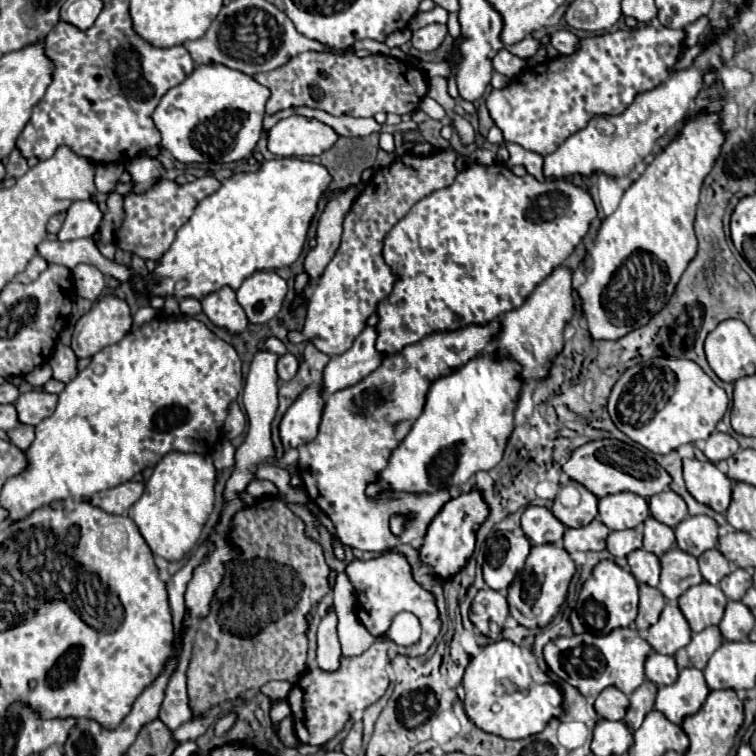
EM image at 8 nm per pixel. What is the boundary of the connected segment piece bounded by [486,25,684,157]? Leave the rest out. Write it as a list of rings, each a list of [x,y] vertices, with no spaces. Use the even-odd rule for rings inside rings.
[[[640,25],[580,39],[580,45],[572,55],[560,55],[526,67],[524,73],[512,79],[504,89],[492,89],[486,107],[506,143],[518,143],[542,157],[550,155],[572,133],[584,127],[584,117],[620,115],[638,93],[664,83],[682,53],[682,39],[682,31],[664,25]]]

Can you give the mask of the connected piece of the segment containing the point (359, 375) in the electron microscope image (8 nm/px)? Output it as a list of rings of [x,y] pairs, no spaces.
[[[366,327],[346,353],[330,357],[322,371],[322,393],[336,393],[340,389],[352,387],[376,371],[384,355],[376,351],[374,343],[376,329]]]

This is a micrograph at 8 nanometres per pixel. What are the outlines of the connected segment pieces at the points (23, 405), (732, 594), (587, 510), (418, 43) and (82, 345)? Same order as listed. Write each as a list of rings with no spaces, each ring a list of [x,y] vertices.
[[[44,391],[22,393],[16,401],[18,417],[26,425],[38,425],[44,417],[52,415],[52,411],[56,409],[56,403],[58,403],[58,395],[52,395],[52,393],[44,393]]]
[[[734,569],[720,581],[720,589],[724,591],[724,595],[734,601],[740,601],[748,587],[752,587],[752,575],[746,569]]]
[[[570,481],[570,483],[572,483],[572,485],[580,491],[580,495],[582,495],[580,505],[574,507],[574,509],[568,509],[568,507],[564,507],[564,505],[556,499],[556,501],[554,501],[554,507],[552,507],[552,513],[554,513],[566,527],[584,527],[584,525],[588,525],[588,523],[598,515],[598,507],[596,507],[598,497],[592,495],[584,485],[576,483],[576,481]]]
[[[426,25],[418,31],[412,33],[412,45],[418,49],[418,51],[434,51],[440,47],[440,43],[444,41],[448,29],[446,25]]]
[[[102,295],[92,309],[82,315],[74,327],[72,349],[82,357],[92,357],[96,351],[118,343],[132,325],[130,309],[124,299],[116,295]]]

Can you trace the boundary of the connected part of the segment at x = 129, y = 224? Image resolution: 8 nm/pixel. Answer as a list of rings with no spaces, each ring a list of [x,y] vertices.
[[[200,177],[192,183],[184,183],[178,185],[176,181],[160,181],[154,189],[136,195],[136,193],[128,193],[124,197],[124,211],[126,211],[126,219],[124,225],[120,227],[116,245],[122,251],[130,251],[142,259],[152,259],[158,261],[160,255],[164,255],[164,251],[168,251],[168,247],[172,245],[176,231],[190,219],[196,203],[200,203],[200,199],[216,193],[220,189],[220,181],[216,177]]]

